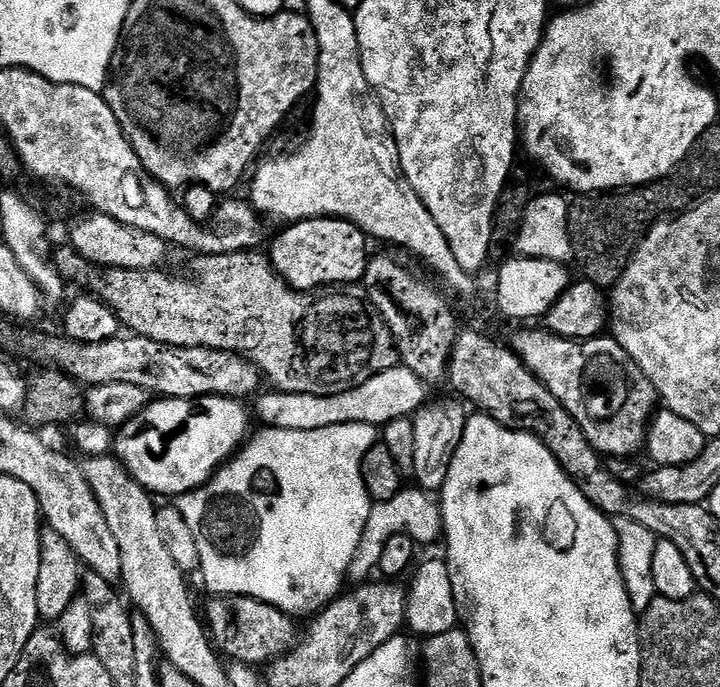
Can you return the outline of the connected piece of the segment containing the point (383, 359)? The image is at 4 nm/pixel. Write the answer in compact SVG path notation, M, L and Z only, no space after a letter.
M65 246L65 248L55 249L54 252L54 263L58 274L63 278L69 285L77 284L80 290L87 290L91 295L95 296L97 300L100 300L106 306L110 306L114 310L114 314L121 322L121 325L129 333L135 334L137 336L145 336L150 338L154 342L162 342L163 344L169 344L170 346L178 346L179 348L209 348L210 350L222 350L223 352L237 352L240 356L246 357L247 360L251 360L253 364L256 365L260 370L260 375L265 381L268 380L273 389L278 392L289 392L290 394L318 394L319 396L329 396L330 394L342 394L346 390L354 390L354 386L362 386L362 382L370 382L370 378L374 378L374 374L382 374L382 370L390 370L391 368L397 367L398 357L396 355L396 343L394 338L390 334L390 330L386 326L386 322L382 318L382 314L378 314L378 310L373 306L371 298L368 296L367 290L363 286L357 286L356 284L337 284L335 286L325 286L322 288L311 288L309 292L299 292L296 288L290 287L282 277L280 277L277 272L272 269L272 261L267 255L263 256L263 251L260 250L249 250L247 252L231 252L230 254L222 254L221 256L200 256L197 259L196 264L196 277L193 280L183 280L180 276L171 276L170 273L164 272L165 270L126 270L125 268L106 268L101 267L99 270L97 265L90 263L86 258L82 258L82 254L78 254L75 248L71 246Z

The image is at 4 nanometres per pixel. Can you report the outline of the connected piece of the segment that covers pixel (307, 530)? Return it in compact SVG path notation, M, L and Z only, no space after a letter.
M350 422L342 426L322 426L322 430L278 430L261 427L259 431L260 433L256 437L253 435L227 464L216 469L216 475L207 484L179 497L178 507L182 518L186 518L190 530L194 530L200 555L199 575L204 576L204 584L212 596L249 596L273 604L275 608L289 614L297 614L296 612L315 614L341 595L345 587L343 584L346 584L348 567L354 558L354 550L358 548L362 530L366 530L366 518L370 518L374 502L368 496L366 486L362 482L362 458L366 450L370 450L370 446L378 443L378 428L375 424Z

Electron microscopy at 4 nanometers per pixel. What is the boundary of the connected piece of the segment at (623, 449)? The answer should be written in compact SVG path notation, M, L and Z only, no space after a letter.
M543 327L517 328L520 329L510 339L516 355L545 384L550 394L562 402L578 426L582 426L592 447L605 457L635 457L636 451L645 447L648 426L658 400L641 372L631 367L620 372L620 343L608 334L592 340L567 340Z

